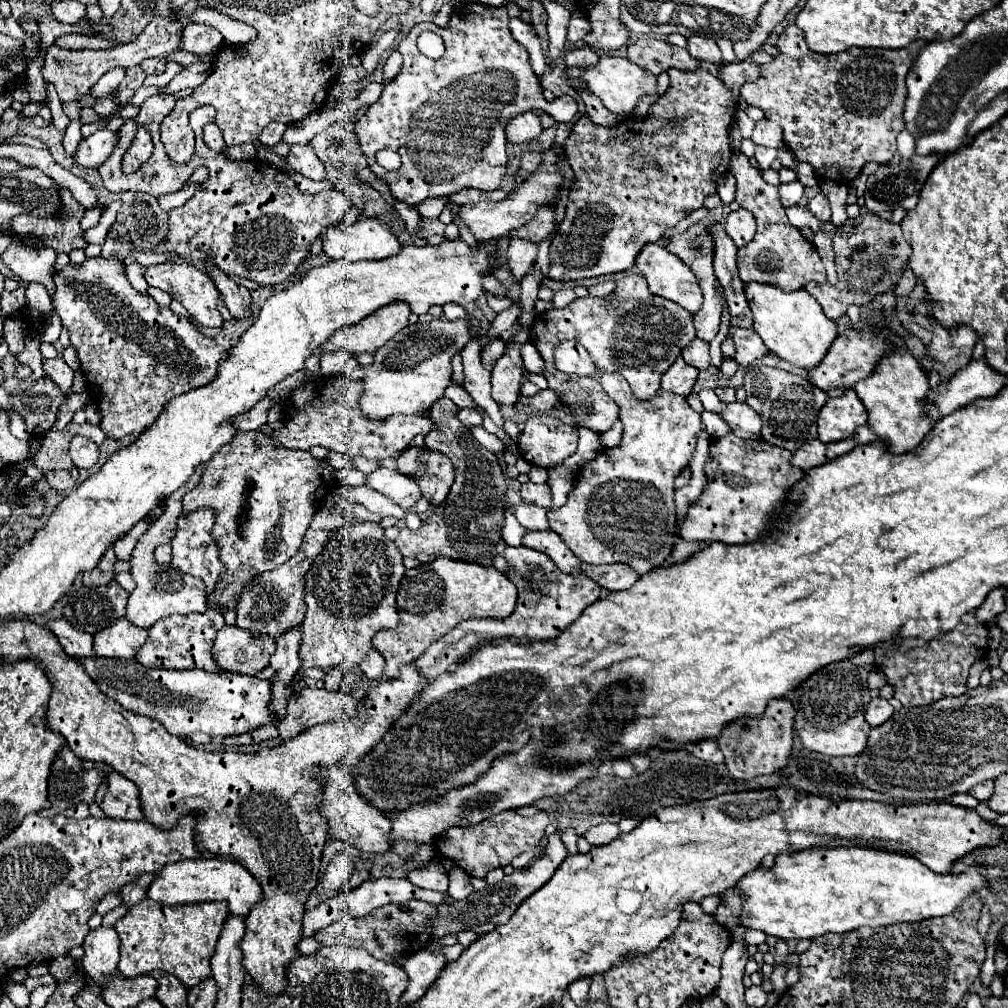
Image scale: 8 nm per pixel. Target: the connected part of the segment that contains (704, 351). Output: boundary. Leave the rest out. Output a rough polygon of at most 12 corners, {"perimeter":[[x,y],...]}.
{"perimeter":[[696,338],[682,350],[682,358],[698,370],[710,364],[710,344]]}

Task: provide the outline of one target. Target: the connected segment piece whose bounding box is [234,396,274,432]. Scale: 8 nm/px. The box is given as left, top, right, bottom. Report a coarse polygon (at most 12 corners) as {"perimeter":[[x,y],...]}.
{"perimeter":[[266,396],[250,412],[238,416],[234,426],[242,432],[266,424],[272,400]]}

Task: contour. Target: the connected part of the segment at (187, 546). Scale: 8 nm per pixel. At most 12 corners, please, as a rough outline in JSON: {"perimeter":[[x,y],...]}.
{"perimeter":[[214,508],[178,518],[172,566],[200,578],[210,596],[224,564],[212,536]]}

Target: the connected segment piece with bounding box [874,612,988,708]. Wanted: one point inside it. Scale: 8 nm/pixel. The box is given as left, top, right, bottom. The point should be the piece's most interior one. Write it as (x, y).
(921, 675)

